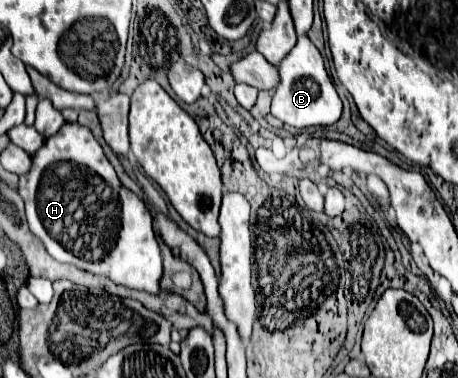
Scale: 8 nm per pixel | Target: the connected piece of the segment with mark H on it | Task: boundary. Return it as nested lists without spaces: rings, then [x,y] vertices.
[[[65,123],[57,135],[49,137],[33,155],[31,171],[19,177],[17,191],[25,201],[29,229],[43,241],[49,255],[53,255],[57,261],[75,265],[95,275],[105,275],[123,287],[147,293],[161,291],[159,281],[163,275],[163,259],[151,229],[151,213],[133,191],[121,185],[113,165],[105,159],[101,145],[87,127],[79,123]]]

